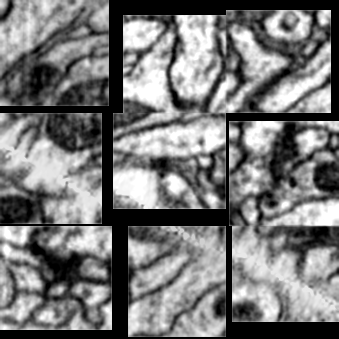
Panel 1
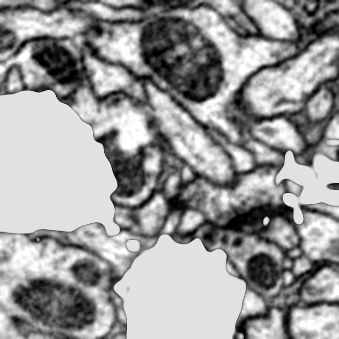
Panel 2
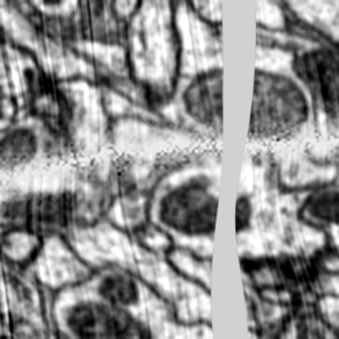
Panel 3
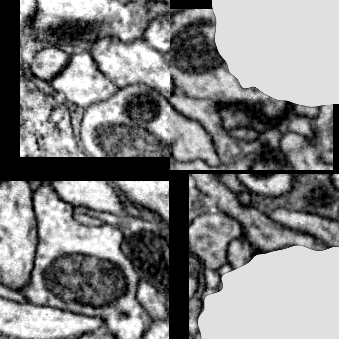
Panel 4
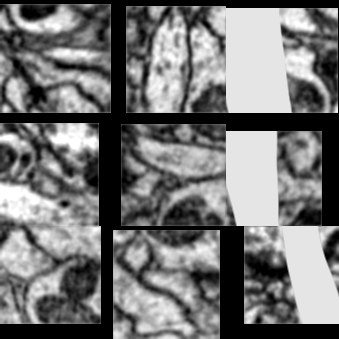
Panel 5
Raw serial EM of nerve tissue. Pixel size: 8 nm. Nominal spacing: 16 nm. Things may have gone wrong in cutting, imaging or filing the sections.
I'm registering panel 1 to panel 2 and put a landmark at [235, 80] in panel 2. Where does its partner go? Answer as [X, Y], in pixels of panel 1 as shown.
[164, 101]

